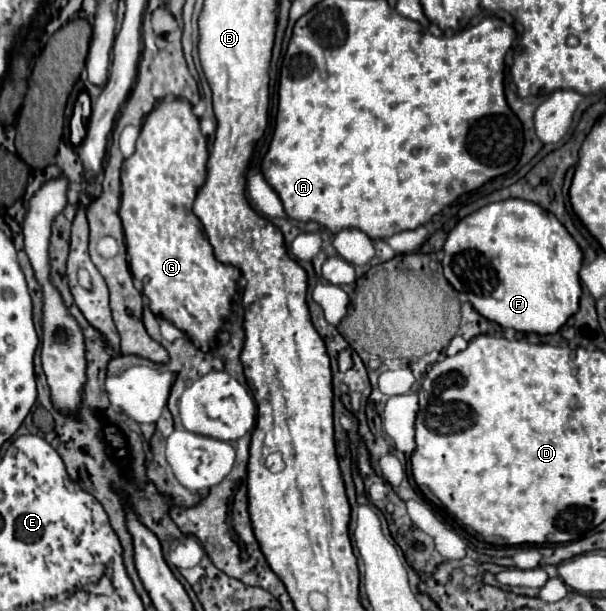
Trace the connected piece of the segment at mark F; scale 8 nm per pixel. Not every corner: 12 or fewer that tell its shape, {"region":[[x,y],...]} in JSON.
{"region":[[528,200],[486,204],[444,276],[488,320],[554,334],[582,250]]}

